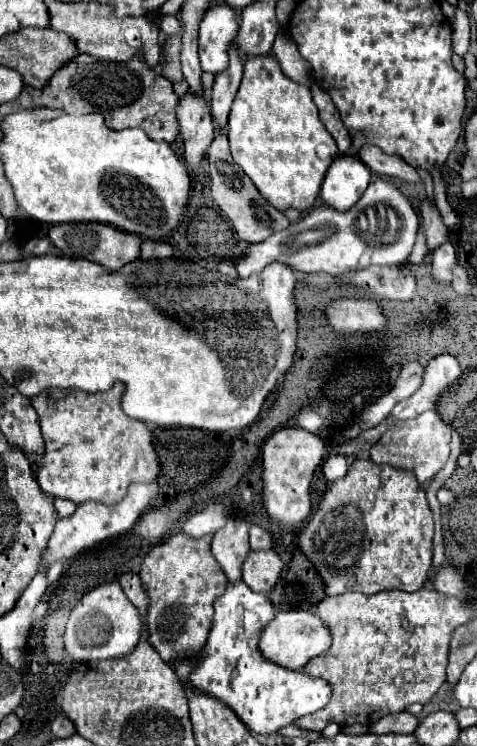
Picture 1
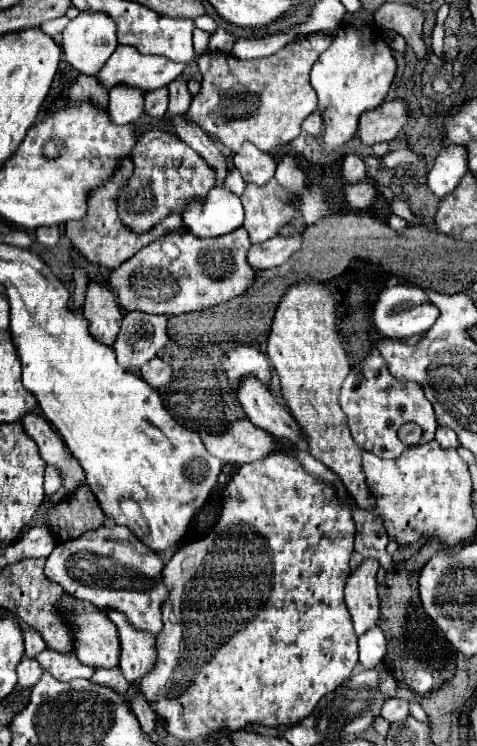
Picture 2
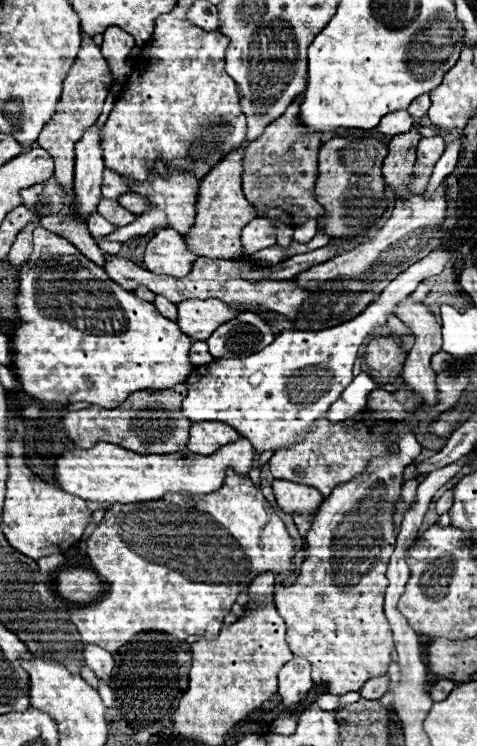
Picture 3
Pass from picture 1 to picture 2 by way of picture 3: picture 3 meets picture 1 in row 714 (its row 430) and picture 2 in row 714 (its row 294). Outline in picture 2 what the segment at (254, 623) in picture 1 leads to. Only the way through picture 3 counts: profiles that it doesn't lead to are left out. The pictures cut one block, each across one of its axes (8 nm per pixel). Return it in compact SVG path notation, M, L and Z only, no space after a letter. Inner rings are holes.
M396 698L384 702L384 706L380 710L380 716L386 718L388 722L400 722L400 718L408 716L408 702L406 700L396 700Z

